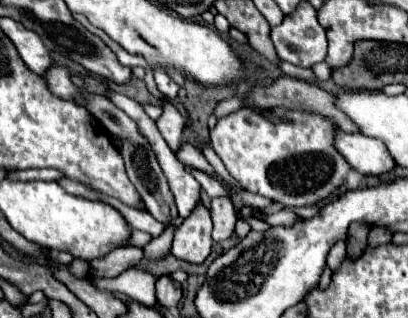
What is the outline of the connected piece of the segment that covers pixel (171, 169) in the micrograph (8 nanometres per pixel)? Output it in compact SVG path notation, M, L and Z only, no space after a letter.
M107 88L107 96L113 104L117 104L123 112L127 112L139 124L141 134L151 142L151 146L159 158L159 164L161 164L161 168L169 180L169 188L175 196L179 216L187 218L189 212L193 212L193 206L197 206L197 200L201 200L201 184L191 174L183 172L183 166L179 164L175 154L169 150L163 136L159 134L155 122L145 114L141 104L137 104L135 100L131 100L123 94L113 92L111 88Z

